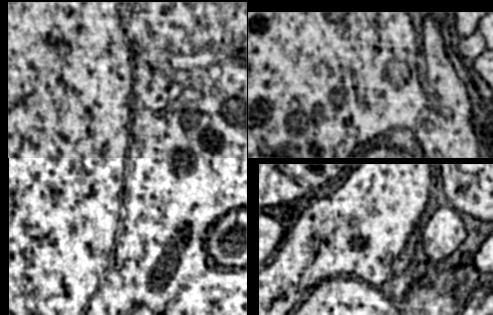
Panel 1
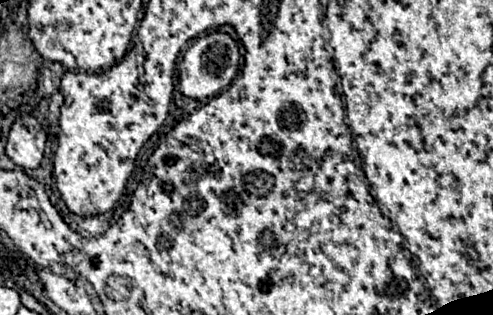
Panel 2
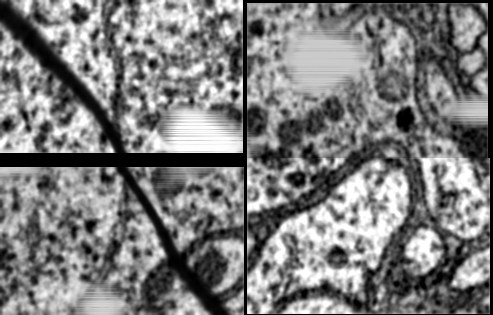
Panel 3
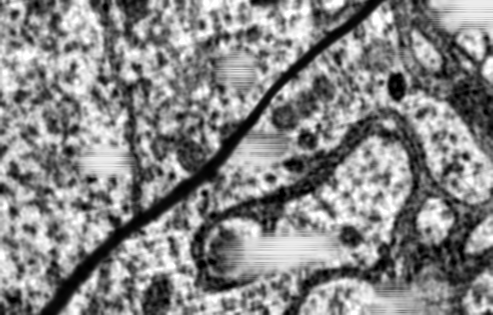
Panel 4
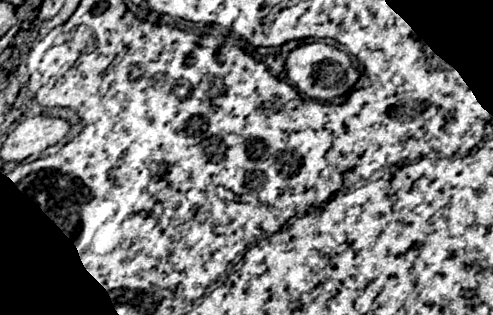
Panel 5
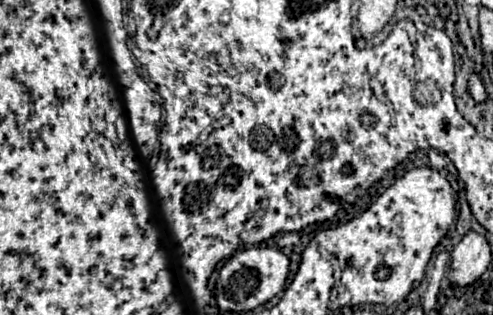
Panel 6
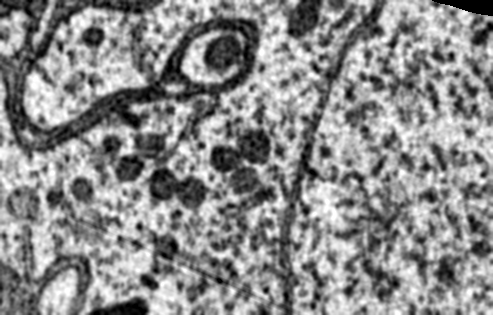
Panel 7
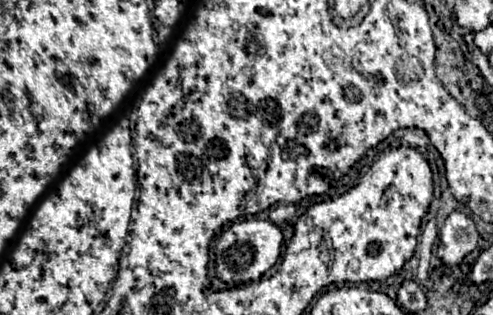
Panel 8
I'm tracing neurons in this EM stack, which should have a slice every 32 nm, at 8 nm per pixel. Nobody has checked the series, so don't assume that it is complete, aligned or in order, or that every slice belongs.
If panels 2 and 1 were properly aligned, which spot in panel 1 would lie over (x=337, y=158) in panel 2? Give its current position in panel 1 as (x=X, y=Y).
(x=152, y=106)

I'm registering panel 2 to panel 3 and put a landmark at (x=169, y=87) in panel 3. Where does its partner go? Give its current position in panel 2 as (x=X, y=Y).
(x=320, y=193)

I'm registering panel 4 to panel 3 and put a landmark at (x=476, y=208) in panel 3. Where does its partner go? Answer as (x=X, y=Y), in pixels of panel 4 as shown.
(x=481, y=171)

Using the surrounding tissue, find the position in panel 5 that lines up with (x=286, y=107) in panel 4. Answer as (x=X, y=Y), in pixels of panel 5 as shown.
(x=170, y=94)

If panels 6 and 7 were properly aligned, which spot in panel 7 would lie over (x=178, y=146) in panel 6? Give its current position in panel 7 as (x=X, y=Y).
(x=276, y=196)

